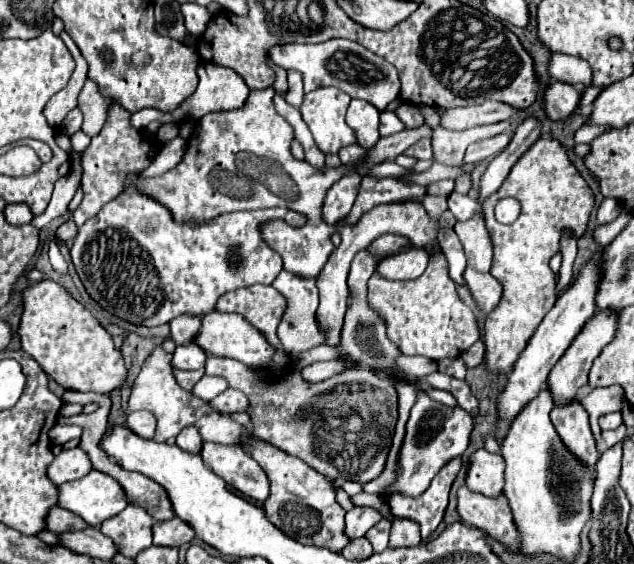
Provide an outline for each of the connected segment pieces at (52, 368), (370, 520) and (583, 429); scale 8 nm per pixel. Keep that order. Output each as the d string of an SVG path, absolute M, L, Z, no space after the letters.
M44 279L40 283L32 283L22 291L22 317L20 317L20 347L30 357L38 361L38 365L64 389L72 391L94 391L102 395L110 395L112 391L120 391L122 383L128 375L128 369L124 365L124 357L120 351L114 349L112 337L106 333L106 329L96 321L96 317L86 311L76 299L72 299L60 285L56 285L50 279Z
M354 507L346 513L346 535L350 535L350 539L356 537L364 537L364 533L374 527L374 523L378 523L382 519L382 511L374 509L374 507Z
M574 401L566 407L556 407L550 413L552 425L558 431L564 447L588 469L594 469L600 453L596 449L596 439L588 425L586 409Z

